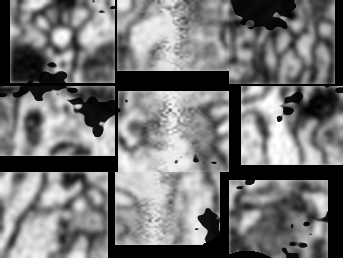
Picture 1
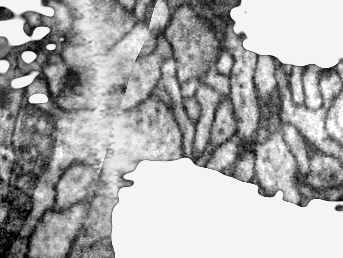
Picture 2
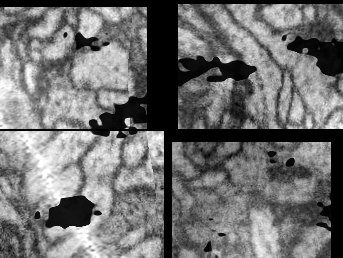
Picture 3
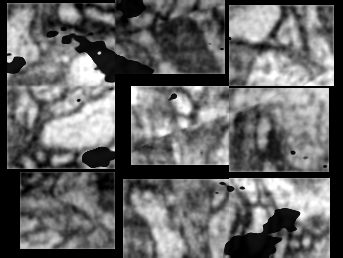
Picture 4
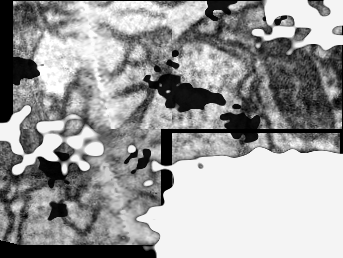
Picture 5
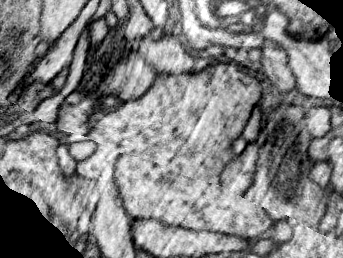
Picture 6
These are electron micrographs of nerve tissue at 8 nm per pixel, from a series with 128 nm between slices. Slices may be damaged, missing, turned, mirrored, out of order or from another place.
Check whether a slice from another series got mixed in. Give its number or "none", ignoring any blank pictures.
none

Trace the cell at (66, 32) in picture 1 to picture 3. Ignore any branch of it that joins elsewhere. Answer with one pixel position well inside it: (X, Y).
(33, 73)

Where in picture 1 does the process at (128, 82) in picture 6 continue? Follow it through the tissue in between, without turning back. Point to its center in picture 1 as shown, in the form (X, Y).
(40, 235)

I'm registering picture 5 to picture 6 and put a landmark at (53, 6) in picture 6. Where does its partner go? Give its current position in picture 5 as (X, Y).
(38, 89)

